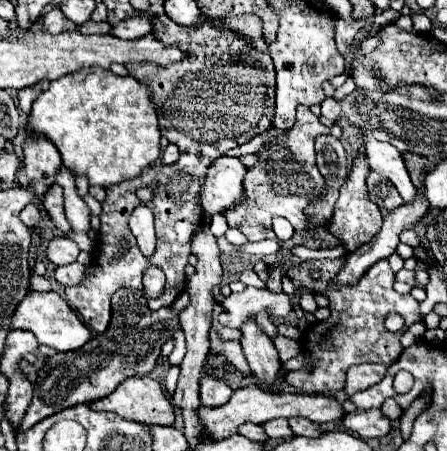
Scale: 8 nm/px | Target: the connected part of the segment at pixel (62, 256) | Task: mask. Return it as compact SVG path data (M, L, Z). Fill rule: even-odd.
M57 236L47 244L45 254L49 262L53 262L55 266L63 266L63 264L71 264L77 260L79 248L75 246L75 242L71 242L71 238Z

